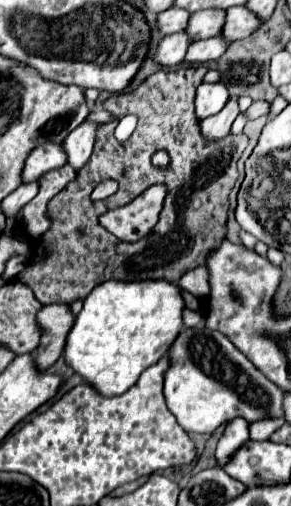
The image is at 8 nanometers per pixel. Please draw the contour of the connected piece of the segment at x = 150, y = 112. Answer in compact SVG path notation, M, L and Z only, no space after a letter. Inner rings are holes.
M206 65L158 71L150 75L138 89L112 95L104 103L104 109L114 113L116 121L102 125L90 161L48 205L52 227L44 233L40 243L48 245L52 253L38 263L30 263L18 275L34 291L42 305L84 299L96 285L108 279L166 279L176 283L186 271L204 265L208 255L220 247L222 239L226 237L230 209L228 197L238 179L236 163L250 139L246 133L230 133L222 141L204 139L200 121L194 113L194 95L206 71ZM128 113L138 117L138 127L128 141L120 143L114 137L114 129L118 119ZM158 149L166 149L170 153L170 165L166 169L156 169L150 163L150 157ZM104 179L114 179L118 183L118 191L104 201L92 201L92 189ZM154 183L164 183L168 187L168 195L158 227L154 227L150 235L146 235L142 241L126 243L100 227L98 217L102 213L128 205ZM78 229L84 233L78 235Z

